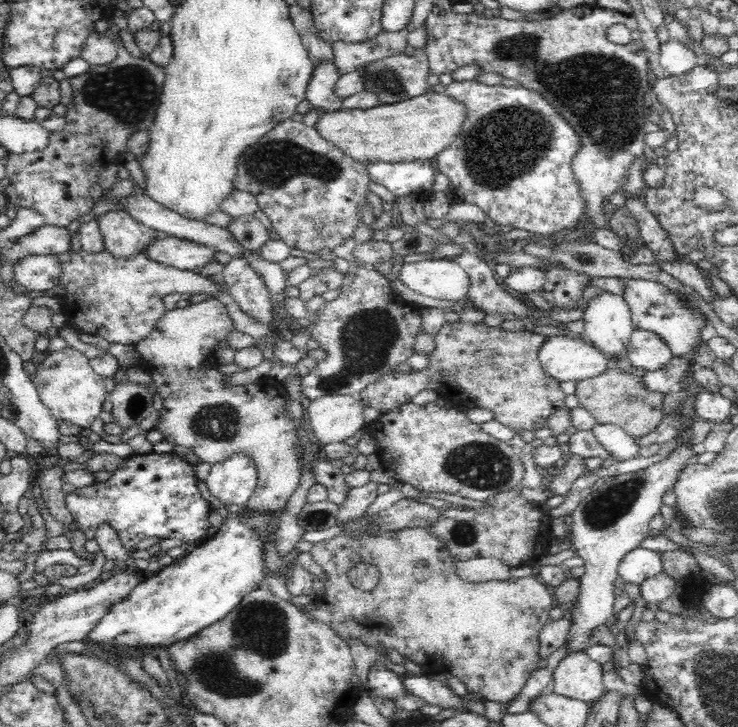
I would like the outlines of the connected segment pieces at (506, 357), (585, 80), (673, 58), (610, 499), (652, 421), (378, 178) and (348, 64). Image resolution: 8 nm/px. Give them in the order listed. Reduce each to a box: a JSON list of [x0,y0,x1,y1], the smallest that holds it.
[[360,321,567,433],[425,4,650,229],[659,38,697,75],[566,446,702,653],[576,367,663,438],[365,159,438,200],[330,30,408,76]]

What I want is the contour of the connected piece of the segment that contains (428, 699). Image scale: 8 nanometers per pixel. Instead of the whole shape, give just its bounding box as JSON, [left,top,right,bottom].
[401,673,464,708]

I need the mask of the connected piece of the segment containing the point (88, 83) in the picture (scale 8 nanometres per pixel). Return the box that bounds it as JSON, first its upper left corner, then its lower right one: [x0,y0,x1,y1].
[3,48,165,227]

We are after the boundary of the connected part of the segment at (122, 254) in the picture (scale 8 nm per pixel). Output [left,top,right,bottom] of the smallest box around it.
[97,211,160,260]

